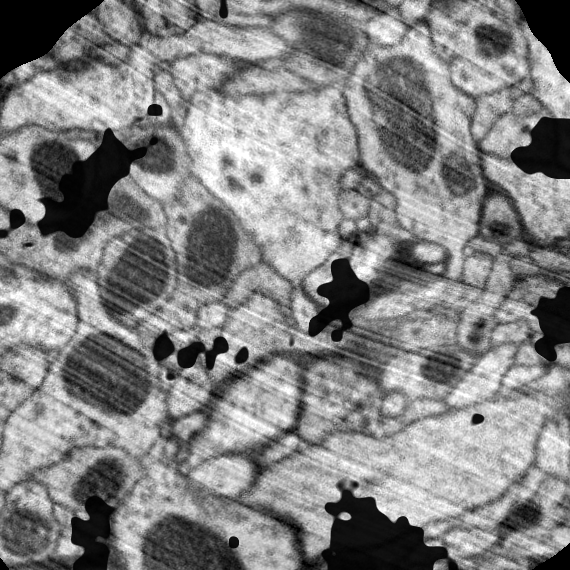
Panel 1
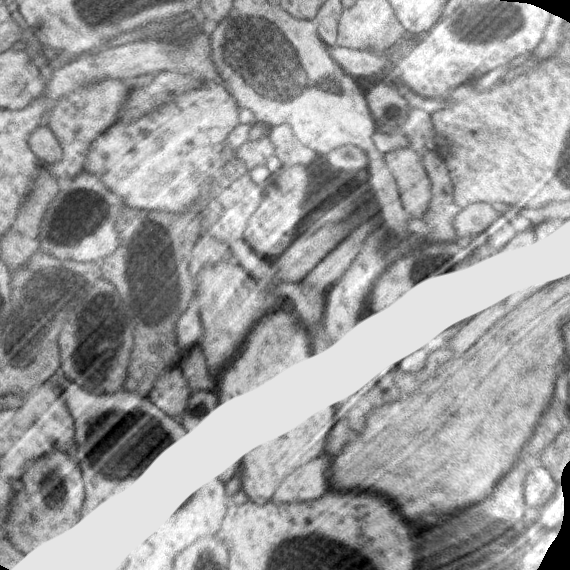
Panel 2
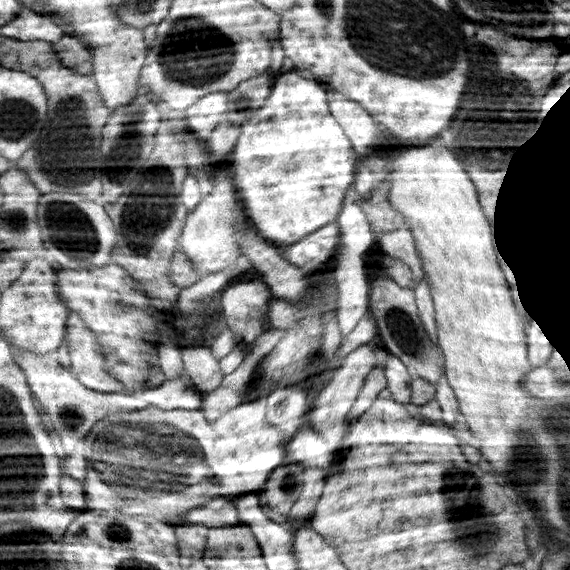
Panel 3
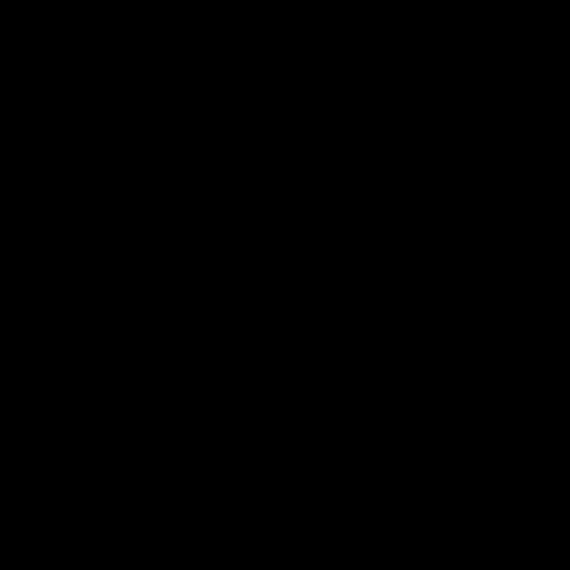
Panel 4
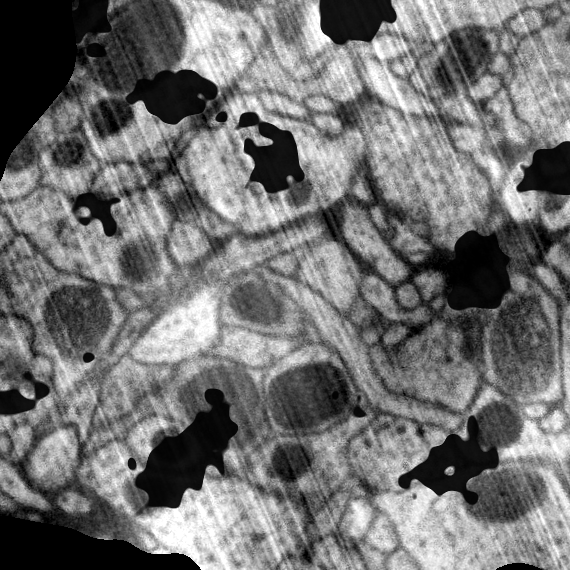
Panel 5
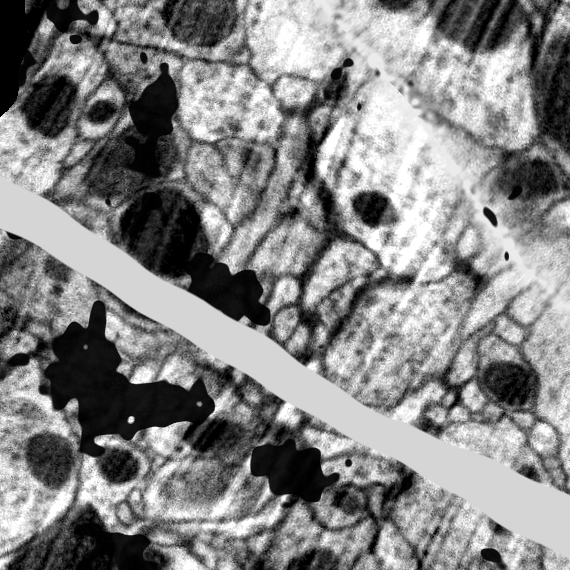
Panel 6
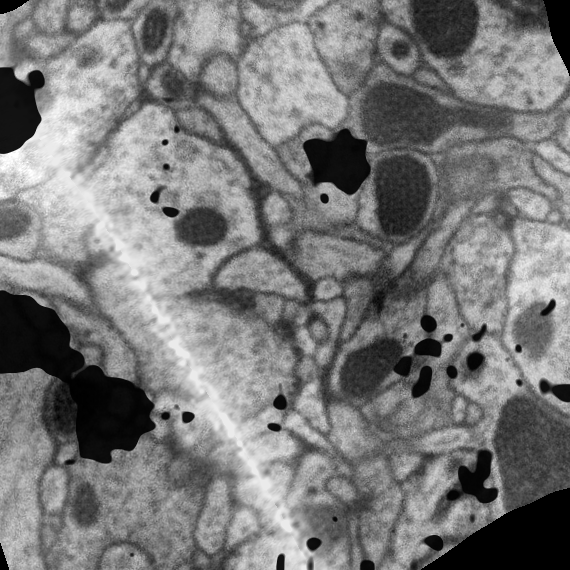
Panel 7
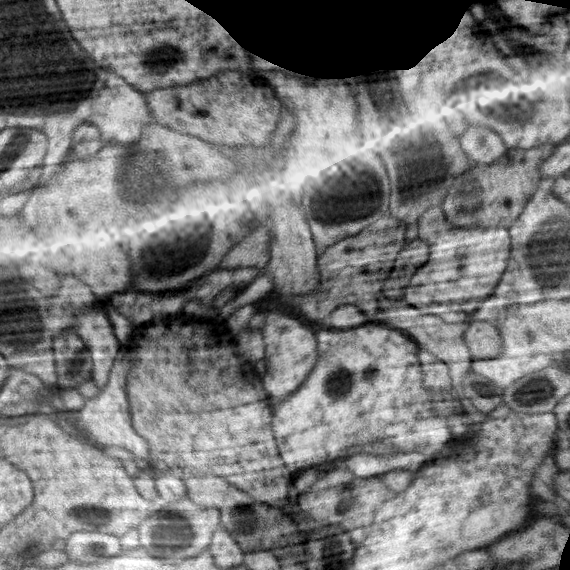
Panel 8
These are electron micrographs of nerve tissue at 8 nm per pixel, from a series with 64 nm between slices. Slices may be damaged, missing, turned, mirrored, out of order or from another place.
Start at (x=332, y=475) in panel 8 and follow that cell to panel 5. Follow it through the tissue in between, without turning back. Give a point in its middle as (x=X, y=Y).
(x=340, y=79)

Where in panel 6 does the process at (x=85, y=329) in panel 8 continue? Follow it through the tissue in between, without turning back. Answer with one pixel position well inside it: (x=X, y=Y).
(x=362, y=474)

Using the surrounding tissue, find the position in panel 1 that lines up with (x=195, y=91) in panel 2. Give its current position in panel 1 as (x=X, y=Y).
(x=317, y=104)

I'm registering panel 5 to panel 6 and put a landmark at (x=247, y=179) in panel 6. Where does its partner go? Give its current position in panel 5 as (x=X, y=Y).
(x=273, y=313)

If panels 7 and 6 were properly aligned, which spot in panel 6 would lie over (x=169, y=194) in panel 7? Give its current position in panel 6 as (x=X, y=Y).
(x=389, y=174)

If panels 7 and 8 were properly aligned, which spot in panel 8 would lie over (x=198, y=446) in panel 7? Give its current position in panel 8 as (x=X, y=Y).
(x=100, y=417)

